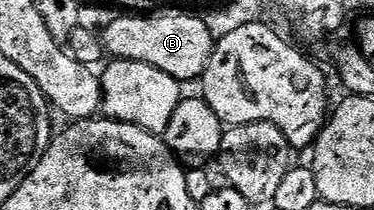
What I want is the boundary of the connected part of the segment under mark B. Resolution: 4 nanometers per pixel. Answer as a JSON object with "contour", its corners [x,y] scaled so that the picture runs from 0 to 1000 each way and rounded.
{"contour":[[[340,76],[313,86],[281,143],[275,210],[283,243],[307,276],[356,281],[358,295],[398,300],[481,390],[521,386],[553,329],[572,238],[575,186],[561,119],[521,76]]]}

